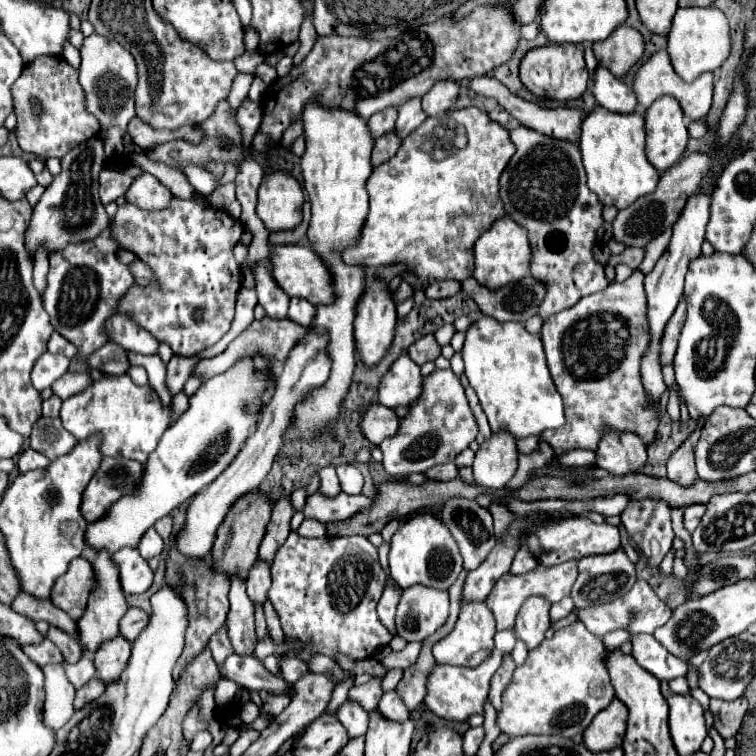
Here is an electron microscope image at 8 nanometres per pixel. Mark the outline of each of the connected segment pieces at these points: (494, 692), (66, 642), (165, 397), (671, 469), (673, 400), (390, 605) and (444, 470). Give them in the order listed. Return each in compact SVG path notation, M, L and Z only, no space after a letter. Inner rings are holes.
M505 656L501 668L495 672L493 680L491 680L491 690L489 690L489 702L493 704L493 708L499 712L499 708L503 706L501 702L501 696L507 688L507 684L511 682L511 676L513 676L513 670L515 670L515 664L511 660L511 656Z
M51 626L51 630L47 632L47 638L61 650L65 662L69 662L69 664L79 662L79 658L81 658L81 648L79 648L79 644L77 644L75 638L71 638L69 634L65 634L63 630L59 630L59 628L55 628L55 626Z
M127 352L127 360L131 366L143 366L149 374L149 382L159 394L161 402L167 406L171 402L171 394L165 390L165 362L159 356L143 356L135 352Z
M698 418L696 430L690 437L680 445L667 462L667 478L681 484L681 486L689 486L697 480L697 472L695 472L694 444L697 443L701 429L703 428L703 418Z
M675 388L669 390L669 404L667 404L667 412L671 416L673 422L679 422L679 392L675 392Z
M389 578L389 584L385 586L385 592L379 600L379 606L377 606L377 612L379 612L379 620L381 624L395 636L395 608L399 604L399 598L401 598L401 588Z
M449 462L449 464L441 464L441 466L435 466L435 468L429 468L425 472L425 476L433 478L433 480L449 482L449 480L455 480L457 478L457 468L455 468L453 462Z

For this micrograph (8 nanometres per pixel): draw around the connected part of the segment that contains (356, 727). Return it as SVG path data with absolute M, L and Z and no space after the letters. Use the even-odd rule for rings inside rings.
M347 700L347 702L337 710L337 718L339 718L339 722L345 726L349 738L365 736L367 724L369 724L369 716L367 716L367 712L365 712L359 704Z

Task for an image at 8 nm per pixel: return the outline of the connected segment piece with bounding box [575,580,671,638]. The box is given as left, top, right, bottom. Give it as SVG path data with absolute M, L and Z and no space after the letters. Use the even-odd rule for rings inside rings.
M637 580L635 586L625 596L621 596L619 600L613 600L611 604L591 606L585 610L575 608L575 612L579 620L587 626L587 630L599 638L603 638L607 632L613 632L613 630L627 630L631 636L653 634L655 628L663 626L671 618L671 608L663 600L659 600L659 596L651 590L651 586L645 580Z

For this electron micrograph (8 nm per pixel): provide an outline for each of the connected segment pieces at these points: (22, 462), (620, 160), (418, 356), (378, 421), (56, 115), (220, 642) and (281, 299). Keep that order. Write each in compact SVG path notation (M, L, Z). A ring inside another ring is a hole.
M27 448L27 450L23 450L23 454L21 454L19 462L17 462L17 468L19 468L19 472L23 474L23 472L37 470L37 468L47 468L47 464L49 464L49 460L47 460L43 454Z
M597 106L589 112L589 116L585 116L581 130L579 148L589 178L589 188L599 196L603 206L615 206L623 210L631 206L639 196L655 190L659 172L649 164L645 156L643 110L635 110L633 114L615 114Z
M433 334L423 336L415 344L411 344L411 348L409 348L409 358L413 362L417 362L419 366L423 366L425 362L433 362L439 354L441 354L441 346L437 344Z
M373 404L365 410L361 428L369 442L381 444L385 438L391 438L399 432L399 416L395 414L395 410L383 404Z
M41 56L27 64L21 76L15 80L11 92L17 114L17 142L21 150L29 154L35 154L43 160L51 156L63 158L67 152L71 152L71 148L99 134L99 122L87 112L87 104L83 104L85 96L77 78L77 70L71 68L63 58ZM33 98L39 102L37 114L33 110Z
M221 628L215 636L211 636L209 648L211 648L213 660L217 664L223 664L223 660L227 660L227 656L233 654L233 648L231 648L231 642L229 642L229 636L227 636L227 628Z
M261 262L255 270L255 290L267 316L275 316L275 320L283 320L283 316L287 316L289 296L271 278L271 268L267 262Z

